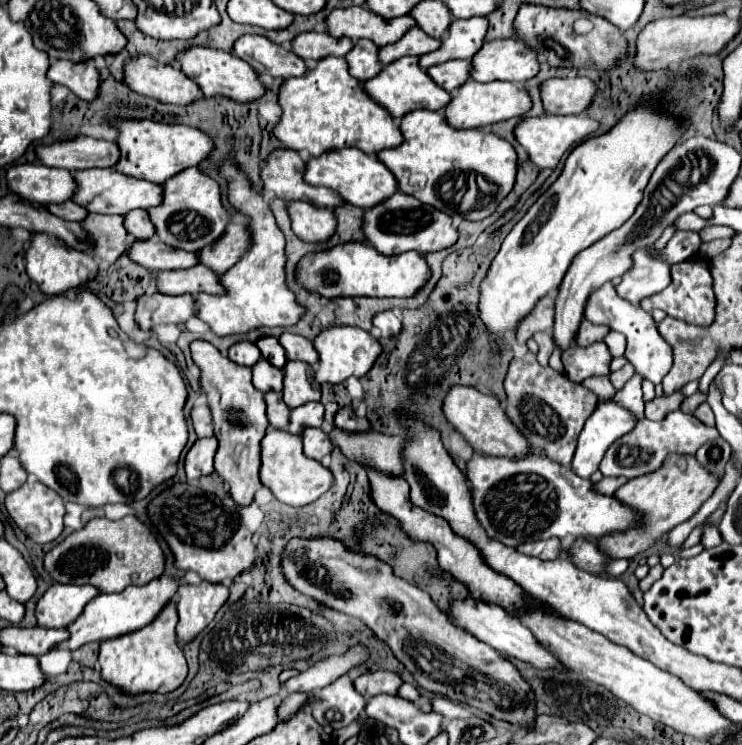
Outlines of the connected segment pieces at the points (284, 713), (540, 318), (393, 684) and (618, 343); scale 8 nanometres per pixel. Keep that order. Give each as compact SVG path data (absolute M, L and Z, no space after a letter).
M290 694L290 696L286 696L280 710L278 710L280 720L290 720L306 704L306 700L308 700L308 694Z
M556 292L544 296L536 308L520 322L518 326L518 334L516 340L524 346L528 338L532 338L536 332L546 332L552 330L554 324L554 300L556 300Z
M378 670L378 672L368 672L362 674L356 682L354 682L356 690L364 696L364 698L372 698L376 694L398 694L398 688L402 686L402 678L394 672L386 672L386 670Z
M608 332L608 336L604 338L604 342L608 344L608 348L610 348L610 354L612 356L624 356L624 348L626 348L626 340L624 340L624 336L620 334L620 332Z

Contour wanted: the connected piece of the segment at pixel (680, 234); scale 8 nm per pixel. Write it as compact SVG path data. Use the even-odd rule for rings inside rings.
M678 230L674 232L674 236L670 238L670 242L666 244L666 248L660 252L660 258L668 260L670 264L688 260L696 254L698 246L700 246L700 234L694 230Z

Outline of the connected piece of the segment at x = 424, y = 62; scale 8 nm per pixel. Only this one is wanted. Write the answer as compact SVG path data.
M486 18L454 20L450 30L440 38L442 46L436 52L420 56L420 66L430 68L434 64L456 60L456 58L472 58L476 50L482 48L486 32L488 32Z

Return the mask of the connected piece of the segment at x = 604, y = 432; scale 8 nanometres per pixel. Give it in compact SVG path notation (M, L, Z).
M612 400L598 404L592 416L586 420L584 430L580 432L572 470L582 478L590 478L598 470L610 444L620 436L632 432L632 426L636 426L636 422L638 418L632 416L632 412L628 414L622 404L614 404Z

